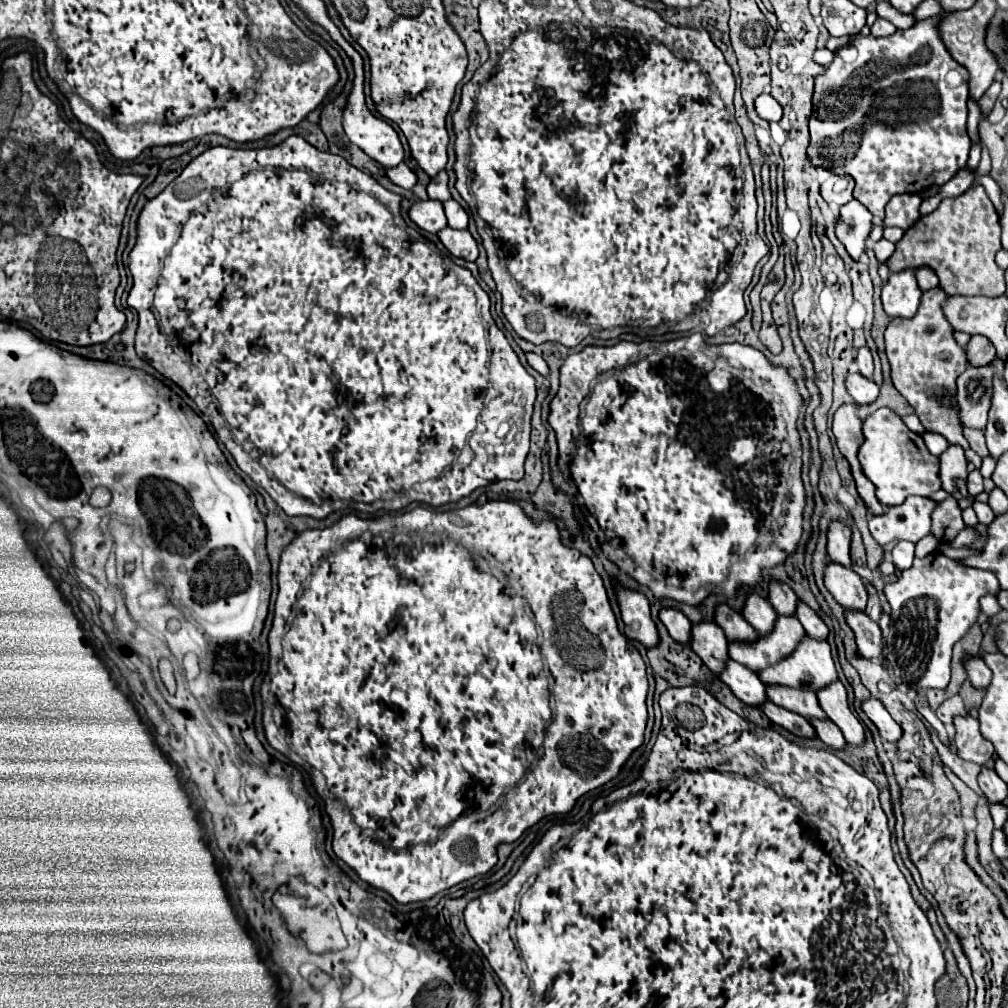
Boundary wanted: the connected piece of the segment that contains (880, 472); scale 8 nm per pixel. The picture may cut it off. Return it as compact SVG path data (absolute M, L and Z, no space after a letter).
M880 408L872 416L868 416L864 420L862 432L864 442L860 444L858 460L864 476L876 486L876 498L880 504L896 506L902 504L910 494L932 496L936 490L940 490L940 460L928 452L924 440L918 434L910 432L902 418L890 408Z

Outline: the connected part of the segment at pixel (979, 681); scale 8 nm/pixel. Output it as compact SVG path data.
M978 656L966 660L966 672L968 672L968 678L972 680L972 684L976 688L986 688L988 682L992 680L992 672L984 664L984 660L978 658Z

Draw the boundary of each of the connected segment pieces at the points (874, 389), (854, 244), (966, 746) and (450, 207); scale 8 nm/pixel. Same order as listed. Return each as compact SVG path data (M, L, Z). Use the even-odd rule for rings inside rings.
M852 372L846 376L846 390L848 390L852 402L858 406L876 402L876 398L880 394L880 388L872 380L864 378L860 372Z
M852 200L840 208L840 216L836 220L836 236L854 260L860 260L866 250L866 238L874 226L872 220L874 216L858 200Z
M964 716L964 718L954 718L954 726L956 726L956 736L954 736L954 746L956 746L956 754L962 760L974 762L974 764L986 764L990 760L990 756L994 754L992 742L984 740L978 728L978 720Z
M446 200L444 202L444 212L446 212L446 218L448 218L448 226L450 228L462 230L462 228L468 226L470 216L468 216L468 212L456 200Z

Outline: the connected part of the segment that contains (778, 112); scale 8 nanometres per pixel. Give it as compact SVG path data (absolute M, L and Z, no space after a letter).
M760 94L756 100L756 112L760 118L764 120L780 120L782 116L782 108L778 102L774 102L774 98L770 94Z

